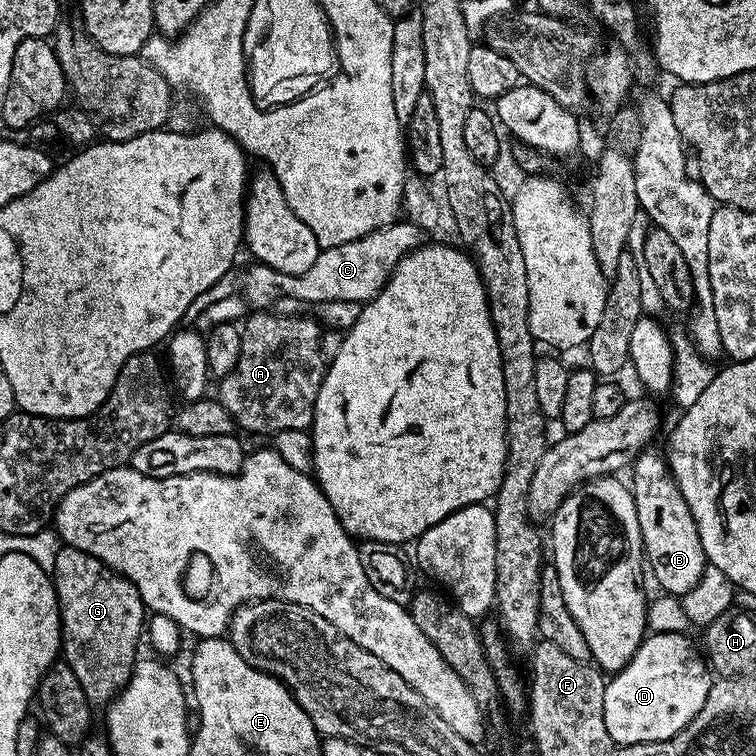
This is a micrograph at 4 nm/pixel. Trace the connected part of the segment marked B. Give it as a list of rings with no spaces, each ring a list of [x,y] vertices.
[[[648,455],[637,456],[630,468],[630,487],[634,506],[638,510],[644,558],[647,567],[652,567],[653,578],[664,587],[661,589],[681,598],[694,589],[703,576],[706,561],[702,538],[690,514],[690,506],[686,506],[686,498],[682,498],[682,490],[678,490],[676,479],[672,477],[672,471],[668,468],[667,459],[663,455]]]

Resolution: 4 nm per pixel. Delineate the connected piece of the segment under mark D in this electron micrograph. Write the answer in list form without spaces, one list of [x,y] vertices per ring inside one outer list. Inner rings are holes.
[[[652,632],[645,635],[632,661],[605,683],[602,698],[602,714],[606,718],[606,730],[610,730],[613,745],[649,744],[669,740],[682,730],[702,710],[706,694],[710,694],[714,676],[702,655],[701,649],[688,641],[682,632]]]

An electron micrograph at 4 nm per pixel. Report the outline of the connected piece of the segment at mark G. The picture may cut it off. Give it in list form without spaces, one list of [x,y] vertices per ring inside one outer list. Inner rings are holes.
[[[67,546],[61,547],[61,552],[56,556],[56,576],[54,575],[54,583],[56,585],[56,597],[60,603],[60,627],[62,629],[62,656],[63,659],[72,667],[74,674],[78,674],[78,682],[82,682],[82,690],[86,694],[86,698],[93,705],[107,705],[109,702],[116,699],[120,695],[120,690],[128,685],[128,679],[132,677],[132,668],[135,666],[138,659],[136,647],[139,646],[140,640],[142,644],[142,633],[146,628],[146,609],[142,598],[138,594],[136,587],[130,583],[124,576],[119,576],[117,572],[107,568],[102,561],[94,558],[90,554],[86,554],[77,548]]]

